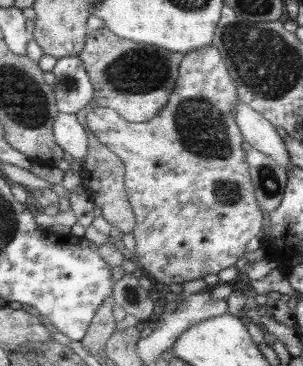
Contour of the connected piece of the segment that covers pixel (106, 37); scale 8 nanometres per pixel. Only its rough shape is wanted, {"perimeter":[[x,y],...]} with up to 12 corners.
{"perimeter":[[87,30],[95,107],[127,122],[164,108],[181,53]]}

